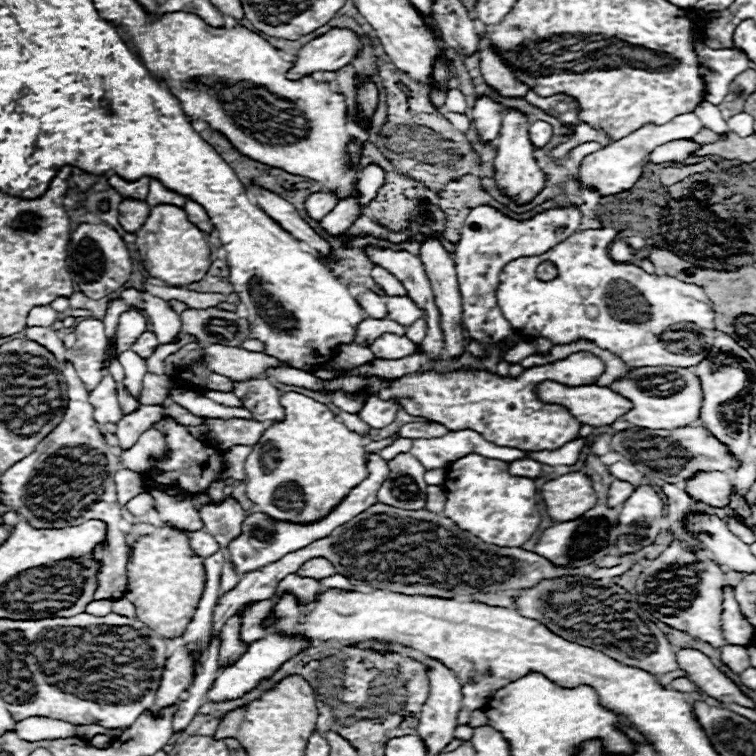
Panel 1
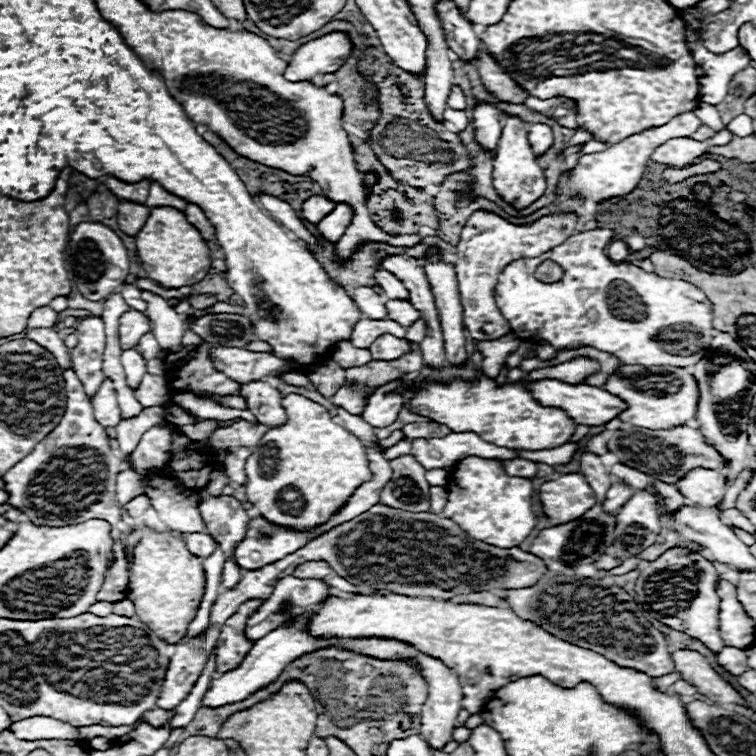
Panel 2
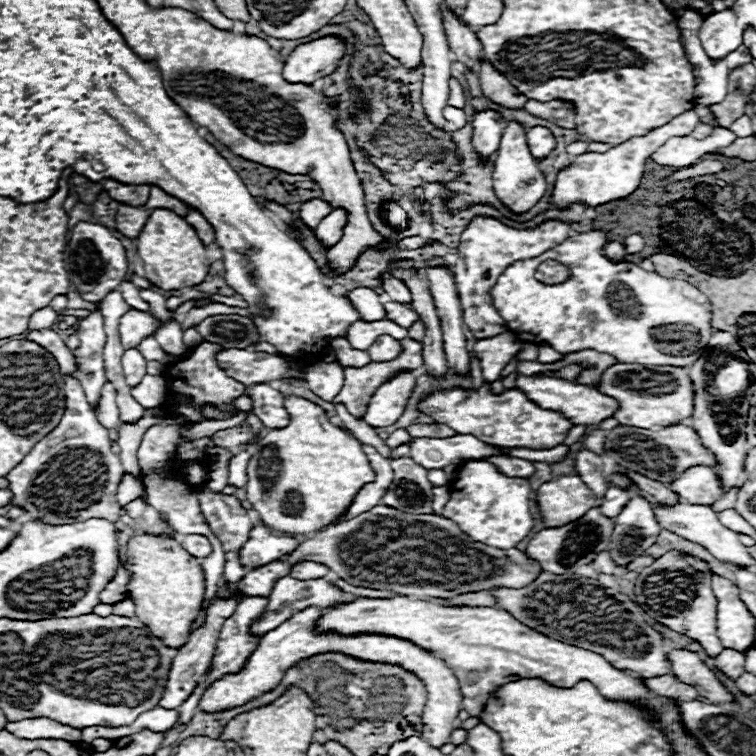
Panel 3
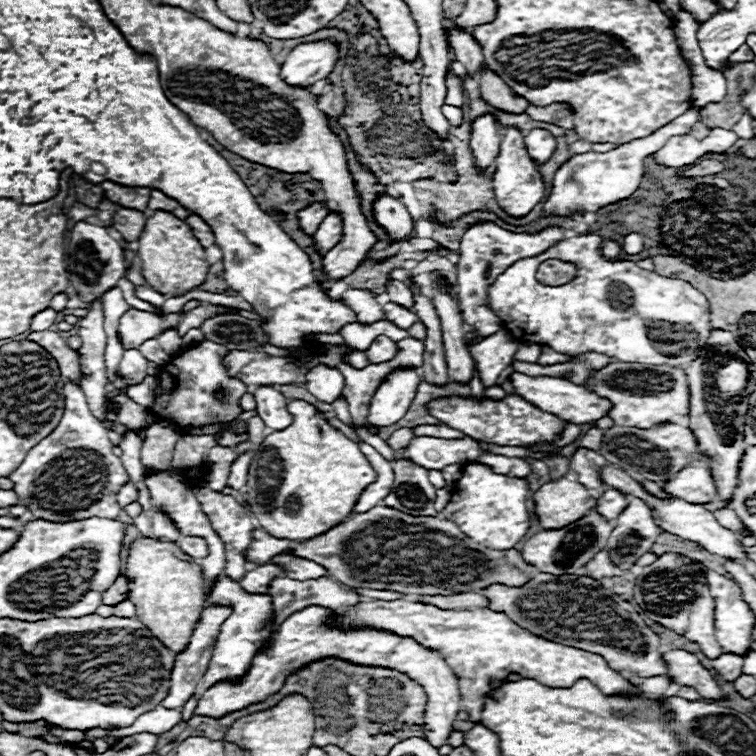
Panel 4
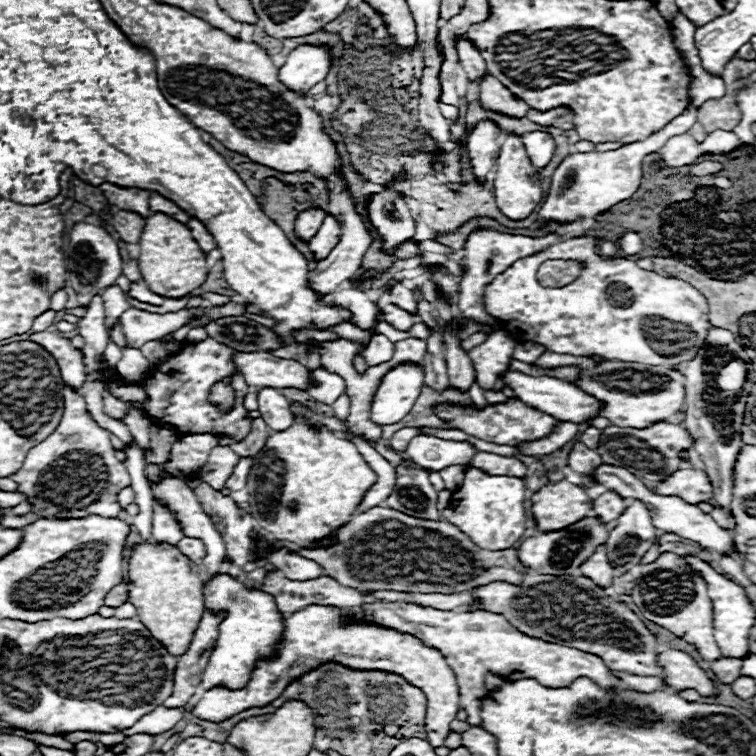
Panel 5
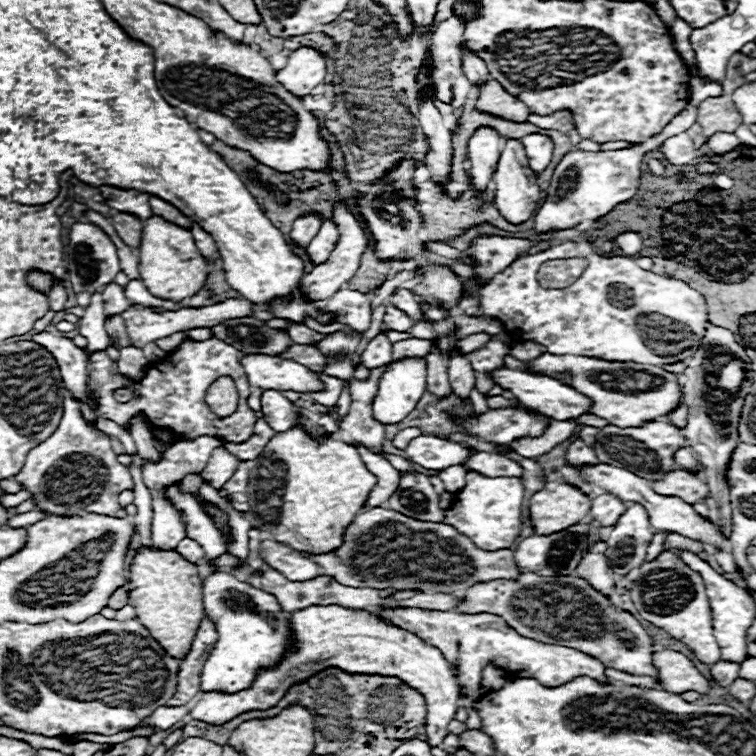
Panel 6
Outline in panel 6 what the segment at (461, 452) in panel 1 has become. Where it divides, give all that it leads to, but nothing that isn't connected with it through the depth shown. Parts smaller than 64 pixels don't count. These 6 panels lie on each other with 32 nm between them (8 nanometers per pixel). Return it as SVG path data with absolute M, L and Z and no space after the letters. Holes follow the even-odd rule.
M420 436L406 446L406 458L426 470L444 470L466 462L468 456L468 450L464 450L458 442L440 440L436 436Z

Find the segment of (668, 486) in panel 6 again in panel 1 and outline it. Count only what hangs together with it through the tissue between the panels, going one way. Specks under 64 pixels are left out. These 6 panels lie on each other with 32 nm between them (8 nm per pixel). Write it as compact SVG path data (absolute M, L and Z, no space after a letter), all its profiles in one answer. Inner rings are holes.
M696 472L694 478L690 478L684 486L684 490L698 502L704 502L708 506L726 506L730 502L732 508L736 508L740 514L748 518L748 510L742 508L740 496L728 500L732 482L724 472Z

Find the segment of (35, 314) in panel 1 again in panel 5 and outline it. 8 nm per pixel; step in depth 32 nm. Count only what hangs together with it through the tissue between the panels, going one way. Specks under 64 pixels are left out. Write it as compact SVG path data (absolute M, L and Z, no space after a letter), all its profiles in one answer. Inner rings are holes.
M48 310L48 312L44 312L42 316L38 316L38 318L34 320L34 324L32 324L32 330L34 330L34 332L42 332L42 330L46 330L46 328L52 324L54 316L56 316L56 312L54 312L54 310Z

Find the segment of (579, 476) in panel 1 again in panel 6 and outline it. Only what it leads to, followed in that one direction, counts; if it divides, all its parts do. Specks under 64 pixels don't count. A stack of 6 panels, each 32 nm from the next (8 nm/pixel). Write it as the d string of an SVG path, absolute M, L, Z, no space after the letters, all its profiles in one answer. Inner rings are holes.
M560 482L554 490L536 492L528 500L528 512L534 534L550 536L582 522L590 512L590 498L578 488Z

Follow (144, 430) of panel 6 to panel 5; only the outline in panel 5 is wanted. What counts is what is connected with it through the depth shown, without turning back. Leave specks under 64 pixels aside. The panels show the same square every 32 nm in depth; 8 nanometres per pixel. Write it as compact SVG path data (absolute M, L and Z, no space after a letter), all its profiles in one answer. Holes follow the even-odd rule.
M132 410L132 412L124 418L124 424L126 424L126 430L130 432L140 449L142 451L147 449L149 444L149 430L152 422L144 416L144 412Z

